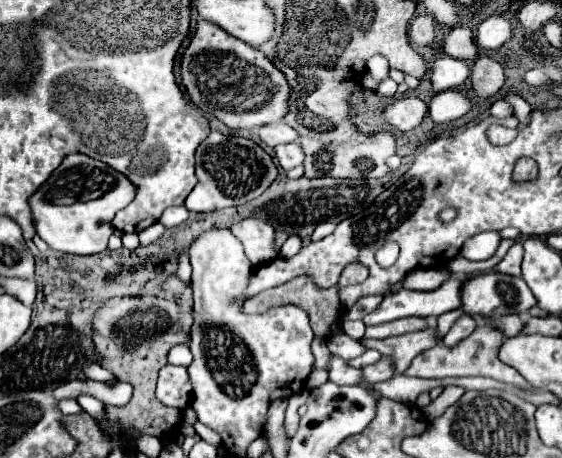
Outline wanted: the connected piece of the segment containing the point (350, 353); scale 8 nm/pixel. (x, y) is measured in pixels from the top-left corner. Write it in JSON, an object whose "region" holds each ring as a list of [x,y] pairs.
{"region":[[[344,333],[331,336],[327,340],[327,345],[332,355],[339,356],[345,361],[354,359],[366,351],[366,348],[359,341],[351,339]]]}

